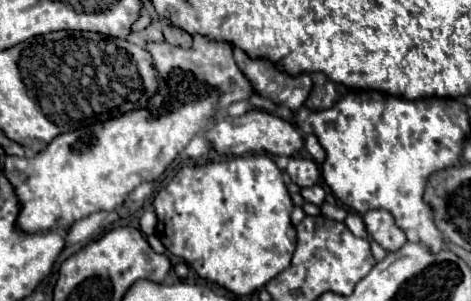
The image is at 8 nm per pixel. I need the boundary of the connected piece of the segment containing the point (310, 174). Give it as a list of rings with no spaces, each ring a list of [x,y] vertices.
[[[290,157],[286,171],[288,171],[290,179],[300,187],[310,187],[320,177],[320,169],[318,169],[316,161],[304,159],[304,157]]]

